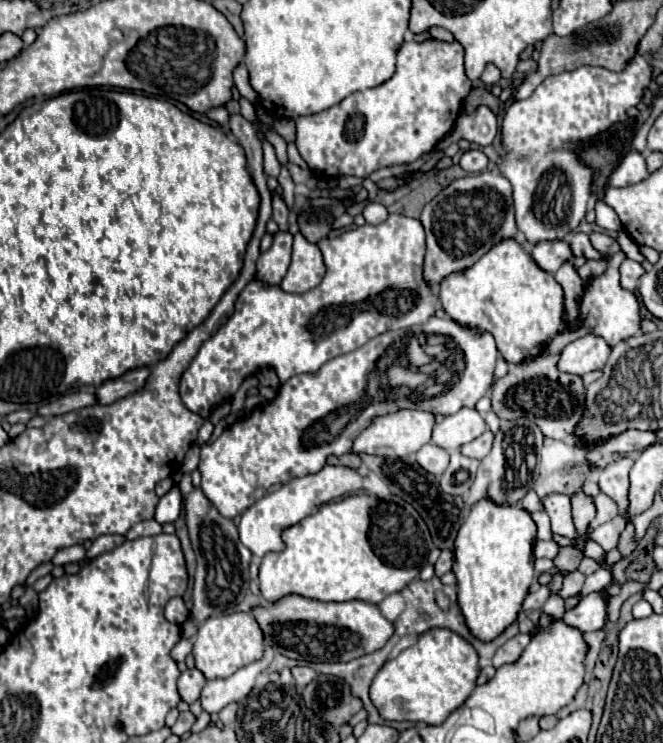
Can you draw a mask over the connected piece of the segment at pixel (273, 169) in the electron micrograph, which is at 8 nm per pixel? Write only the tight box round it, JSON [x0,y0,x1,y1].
[262,139,281,178]

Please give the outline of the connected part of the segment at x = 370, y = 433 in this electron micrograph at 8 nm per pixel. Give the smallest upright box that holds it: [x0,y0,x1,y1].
[353,410,435,458]

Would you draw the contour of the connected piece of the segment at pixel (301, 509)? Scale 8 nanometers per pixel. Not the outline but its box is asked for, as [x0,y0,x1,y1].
[237,466,363,556]

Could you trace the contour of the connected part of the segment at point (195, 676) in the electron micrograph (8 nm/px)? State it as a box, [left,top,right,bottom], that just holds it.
[177,668,207,704]

